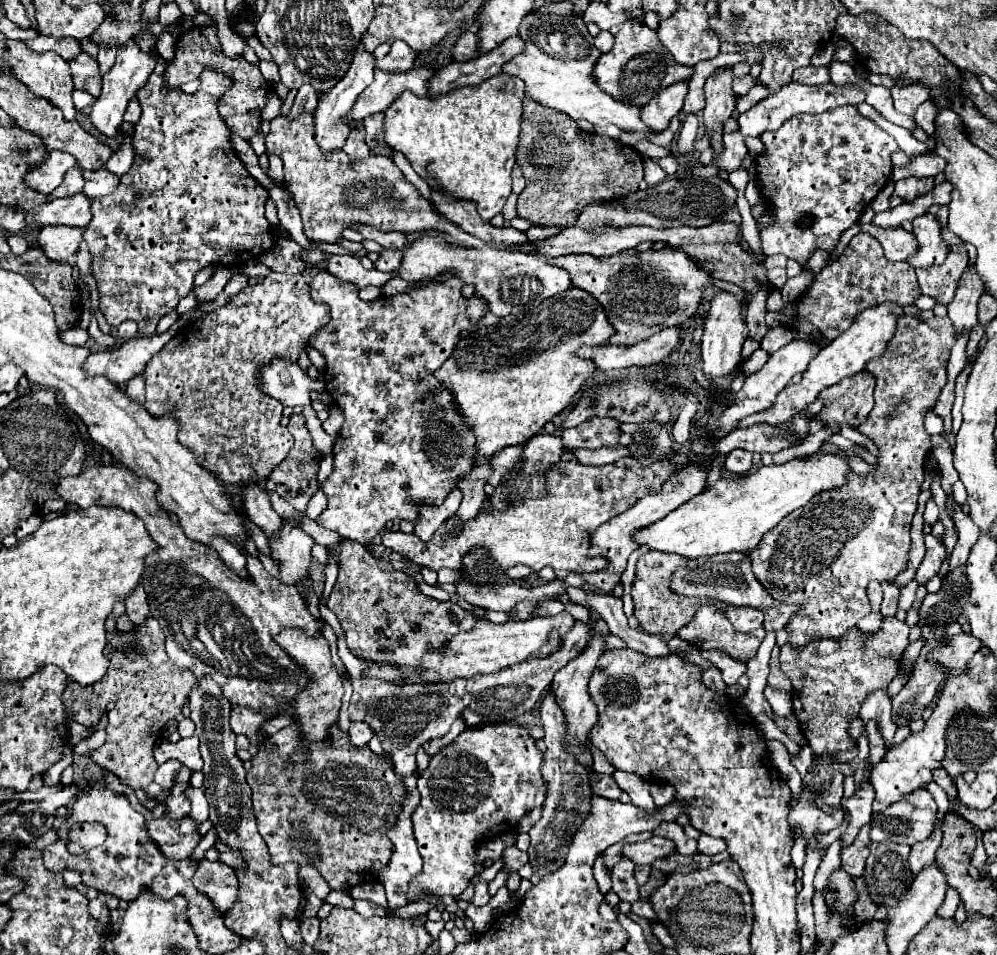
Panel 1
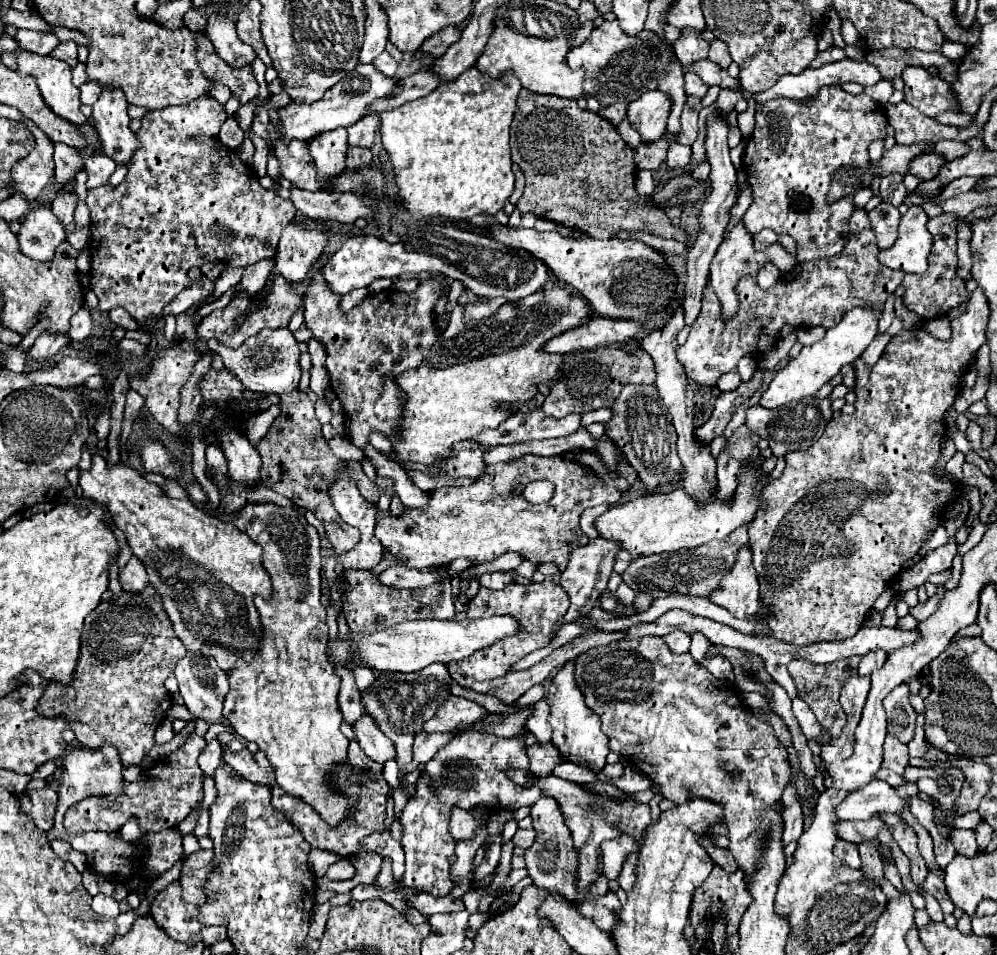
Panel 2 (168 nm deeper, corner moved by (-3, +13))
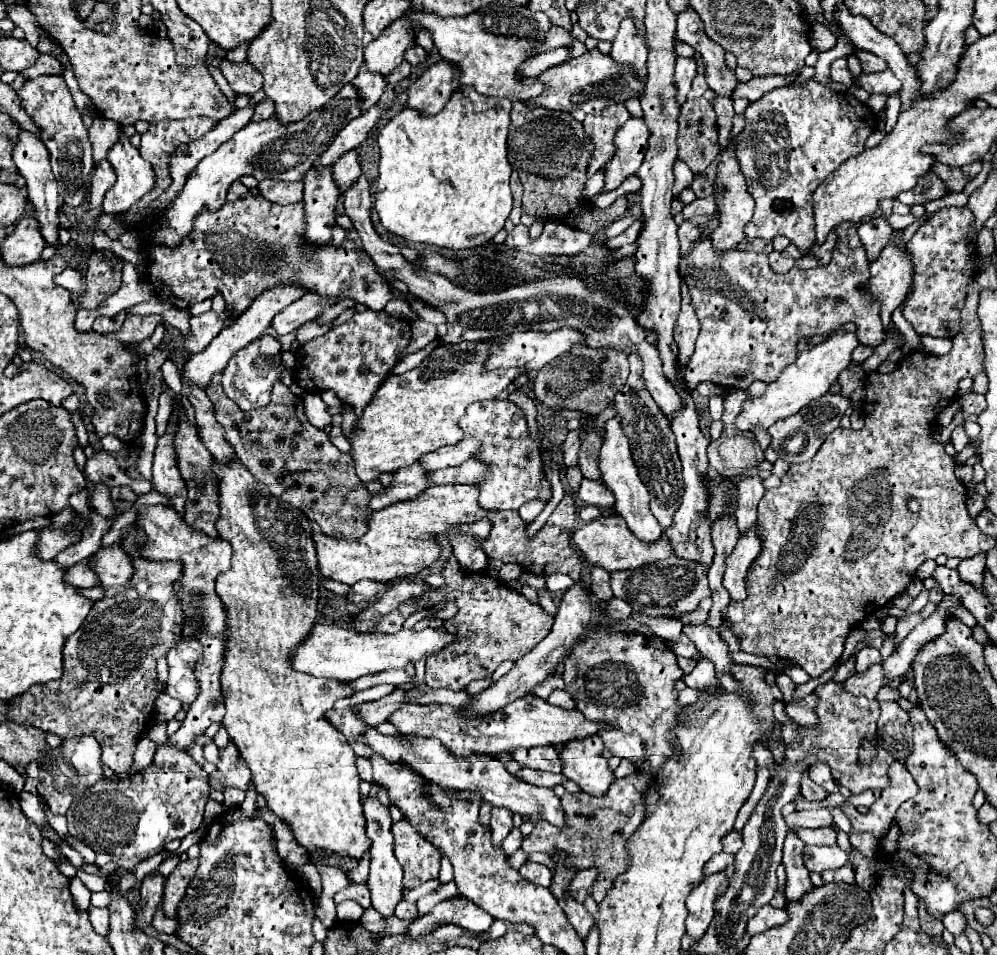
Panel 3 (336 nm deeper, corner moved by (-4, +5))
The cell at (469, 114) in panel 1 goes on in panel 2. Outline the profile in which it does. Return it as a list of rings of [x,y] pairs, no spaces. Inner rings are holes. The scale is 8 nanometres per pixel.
[[[473,66],[449,84],[443,82],[433,94],[379,114],[383,148],[389,152],[395,166],[399,196],[415,218],[445,216],[451,220],[465,220],[475,214],[497,214],[503,208],[515,186],[515,176],[511,172],[509,128],[519,90],[521,82],[515,72],[507,70],[503,76],[491,78]]]

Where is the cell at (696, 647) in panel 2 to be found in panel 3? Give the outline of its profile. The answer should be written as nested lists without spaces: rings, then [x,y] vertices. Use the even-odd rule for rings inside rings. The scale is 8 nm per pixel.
[[[632,611],[631,616],[638,622],[647,625],[654,636],[662,639],[676,640],[683,633],[683,624],[676,619],[650,617],[635,611]]]

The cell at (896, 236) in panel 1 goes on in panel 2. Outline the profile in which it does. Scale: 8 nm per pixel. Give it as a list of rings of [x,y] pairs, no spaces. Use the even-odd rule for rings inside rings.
[[[881,202],[877,208],[873,208],[869,212],[869,220],[873,226],[873,232],[877,236],[879,248],[887,250],[895,244],[895,240],[899,238],[899,220],[901,220],[901,212],[887,202]]]

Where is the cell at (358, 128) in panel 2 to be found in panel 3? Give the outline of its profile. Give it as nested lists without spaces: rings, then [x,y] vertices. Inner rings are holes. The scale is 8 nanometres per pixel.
[[[352,150],[352,152],[346,152],[332,168],[334,172],[334,180],[336,184],[340,186],[338,190],[344,194],[354,182],[356,178],[360,176],[360,166],[358,166],[358,154]]]

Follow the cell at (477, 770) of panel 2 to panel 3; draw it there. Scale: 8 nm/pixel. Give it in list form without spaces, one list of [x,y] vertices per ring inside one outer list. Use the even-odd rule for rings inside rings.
[[[406,820],[392,824],[394,854],[404,870],[404,888],[412,890],[428,880],[438,878],[440,852],[432,848]]]

